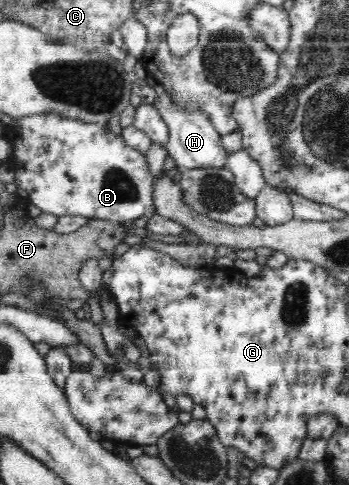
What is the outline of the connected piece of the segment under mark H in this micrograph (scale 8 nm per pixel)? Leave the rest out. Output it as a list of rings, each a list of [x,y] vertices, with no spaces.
[[[165,92],[162,97],[158,97],[157,111],[160,113],[162,120],[168,126],[170,139],[166,150],[170,157],[174,158],[179,169],[194,169],[202,167],[226,167],[227,152],[222,145],[221,134],[212,125],[208,115],[204,112],[194,111],[187,113],[184,103],[173,103],[173,100]]]

